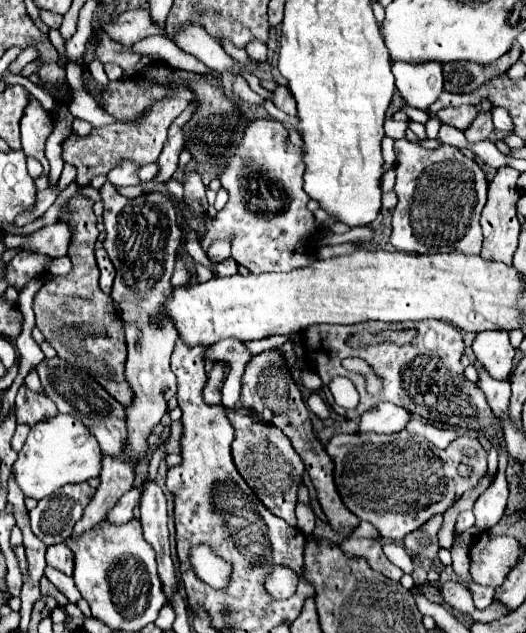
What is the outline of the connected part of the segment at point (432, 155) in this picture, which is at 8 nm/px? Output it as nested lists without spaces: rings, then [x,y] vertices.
[[[400,139],[394,143],[396,151],[396,185],[394,191],[398,195],[398,205],[392,213],[392,235],[390,243],[398,251],[408,253],[480,253],[482,249],[482,233],[480,233],[480,211],[486,203],[488,181],[478,163],[464,157],[458,147],[442,145],[438,149],[424,149],[416,143]]]

